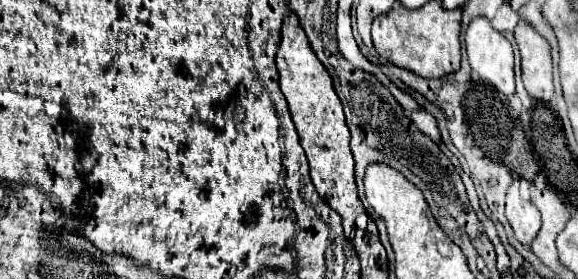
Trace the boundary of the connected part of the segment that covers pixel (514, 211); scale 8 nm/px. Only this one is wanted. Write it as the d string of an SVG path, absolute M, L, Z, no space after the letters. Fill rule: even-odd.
M515 178L507 190L505 216L511 222L515 238L529 246L541 228L541 214L531 200L523 200L519 194L519 178Z

